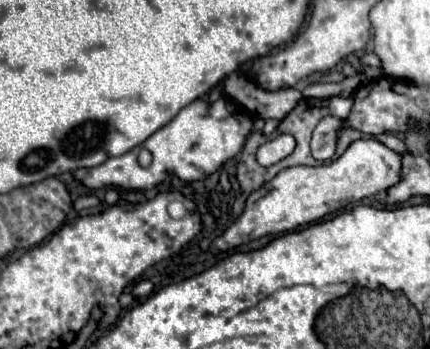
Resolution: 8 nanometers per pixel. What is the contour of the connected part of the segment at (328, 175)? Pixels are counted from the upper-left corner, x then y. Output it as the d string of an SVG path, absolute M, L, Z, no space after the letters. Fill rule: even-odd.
M361 139L347 147L347 151L333 163L319 167L289 167L277 177L261 185L245 201L243 215L211 243L211 253L231 251L243 243L261 239L265 235L289 233L303 225L323 219L349 203L387 191L399 183L401 157L375 139Z

